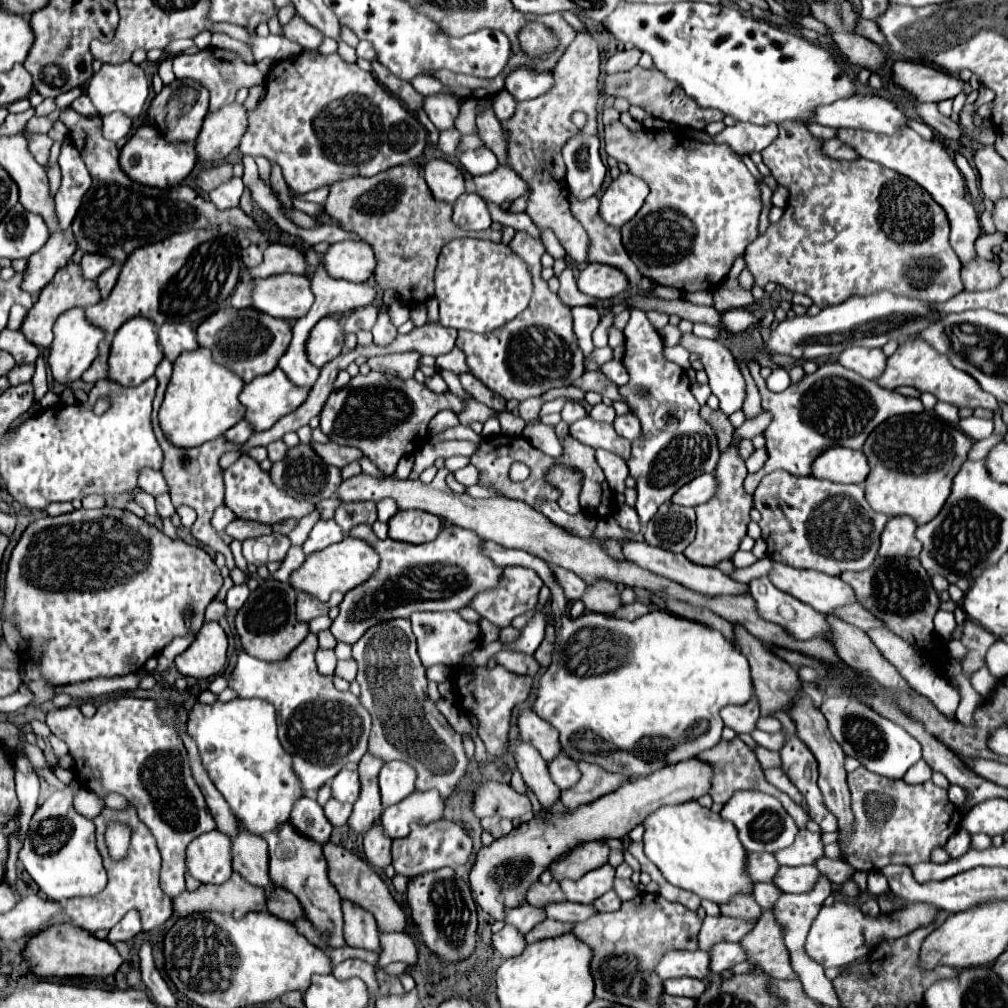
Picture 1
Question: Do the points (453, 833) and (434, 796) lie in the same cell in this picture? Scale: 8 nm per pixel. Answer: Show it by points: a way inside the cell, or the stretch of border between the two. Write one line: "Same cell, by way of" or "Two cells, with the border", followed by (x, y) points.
Two cells, with the border (393, 840), (396, 840), (397, 838), (407, 837), (410, 834), (411, 826), (415, 824), (426, 826), (430, 823), (434, 823), (434, 821), (443, 818)

